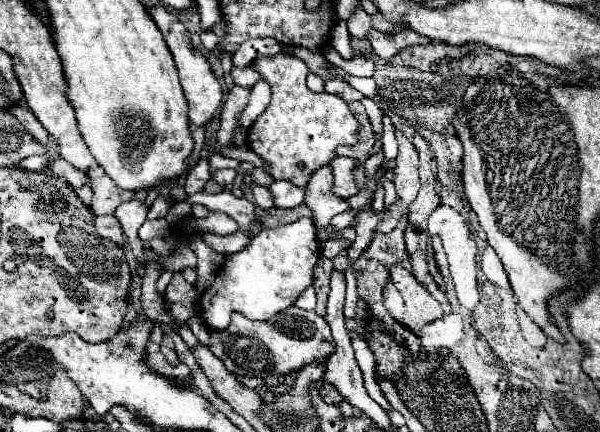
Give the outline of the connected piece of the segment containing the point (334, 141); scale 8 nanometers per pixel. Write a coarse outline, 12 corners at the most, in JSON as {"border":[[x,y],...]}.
{"border":[[293,54],[257,56],[271,104],[249,148],[271,176],[305,186],[357,142],[335,94],[307,88]]}

